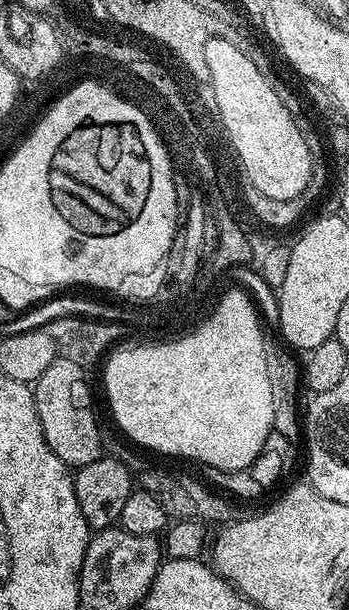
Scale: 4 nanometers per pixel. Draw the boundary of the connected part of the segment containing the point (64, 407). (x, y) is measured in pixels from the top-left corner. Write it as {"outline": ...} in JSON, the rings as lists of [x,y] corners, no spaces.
{"outline":[[[65,356],[57,357],[48,364],[45,372],[34,383],[36,411],[42,436],[50,444],[50,452],[58,456],[69,468],[94,464],[102,456],[100,450],[100,426],[92,411],[92,390],[84,379],[85,367],[79,366]]]}

